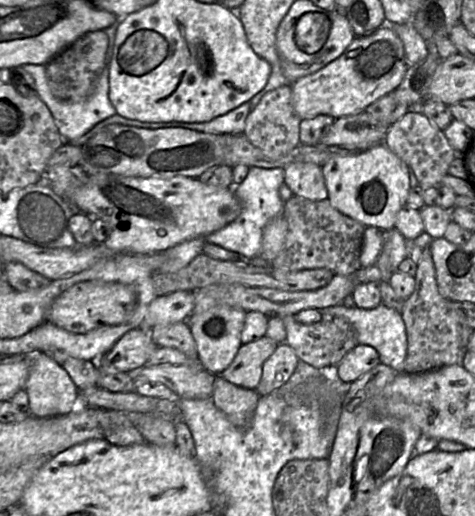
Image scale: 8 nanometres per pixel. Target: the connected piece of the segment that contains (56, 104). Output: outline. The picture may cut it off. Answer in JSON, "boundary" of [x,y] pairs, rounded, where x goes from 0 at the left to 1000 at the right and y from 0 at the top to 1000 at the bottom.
{"boundary":[[[84,124],[91,134],[91,145],[95,157],[91,161],[91,172],[80,176],[78,182],[82,190],[99,203],[107,215],[116,238],[124,250],[126,260],[135,266],[137,275],[162,269],[192,252],[208,236],[246,221],[242,207],[236,203],[229,190],[229,136],[227,130],[215,138],[211,143],[202,167],[194,184],[175,198],[143,198],[128,194],[112,184],[105,174],[97,126]]]}

